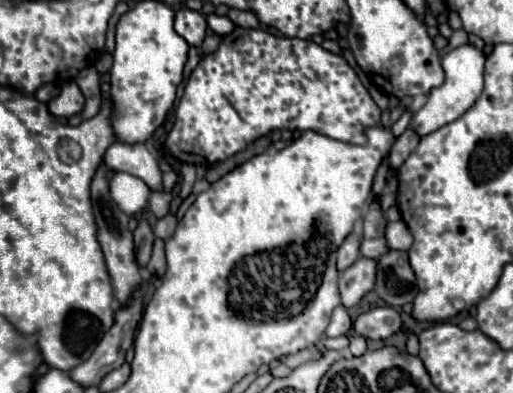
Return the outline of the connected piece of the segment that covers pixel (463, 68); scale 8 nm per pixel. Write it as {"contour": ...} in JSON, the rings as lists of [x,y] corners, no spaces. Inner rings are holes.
{"contour":[[[461,45],[453,51],[449,51],[443,57],[443,71],[445,71],[445,83],[441,87],[435,87],[429,93],[429,101],[413,115],[413,131],[423,137],[429,135],[437,129],[441,129],[443,125],[451,123],[453,119],[461,117],[481,95],[483,91],[483,63],[485,63],[485,55],[481,49],[475,49],[473,45]]]}

